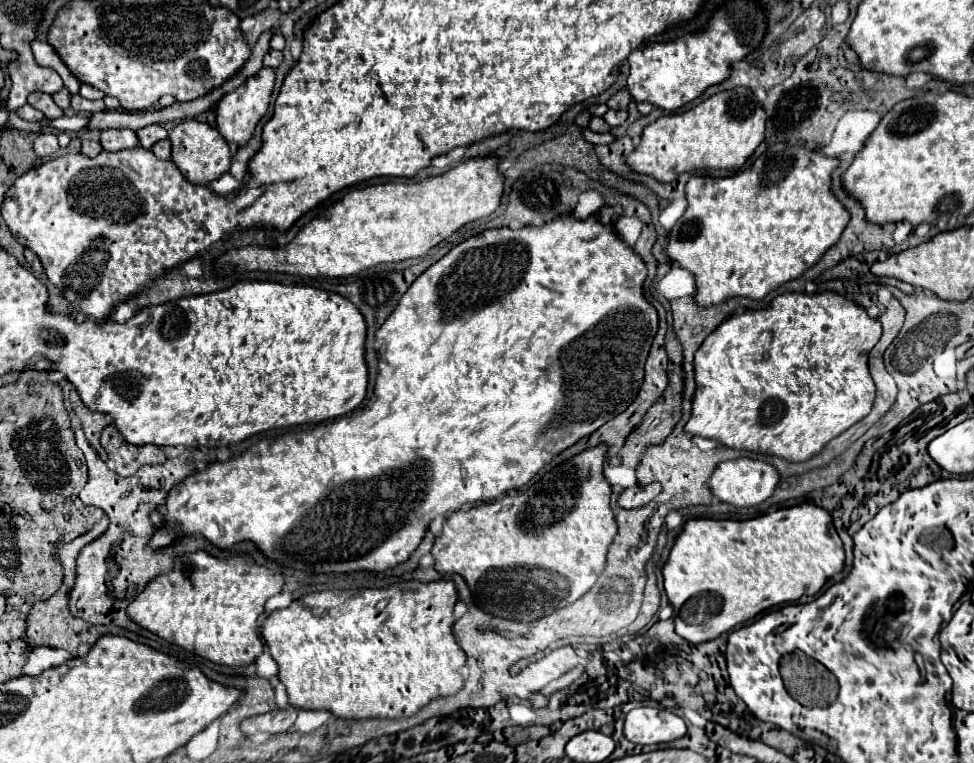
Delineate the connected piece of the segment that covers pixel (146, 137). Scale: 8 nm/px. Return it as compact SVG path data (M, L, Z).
M154 123L154 125L148 125L148 127L142 127L140 131L136 131L138 133L138 139L140 139L140 145L144 147L144 149L150 149L156 141L160 141L160 139L168 139L168 131L162 127L162 125L158 125L158 123Z

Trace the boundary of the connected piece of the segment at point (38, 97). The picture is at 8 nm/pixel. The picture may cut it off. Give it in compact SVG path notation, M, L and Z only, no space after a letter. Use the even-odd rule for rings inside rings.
M40 91L30 93L28 95L28 103L32 107L40 109L48 119L54 119L54 117L62 117L64 115L64 111L54 103L54 99L50 95L46 95L46 93L40 93Z

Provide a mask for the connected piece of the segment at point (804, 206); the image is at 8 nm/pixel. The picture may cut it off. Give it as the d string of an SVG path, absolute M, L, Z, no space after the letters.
M776 143L756 159L748 169L730 177L690 177L686 183L688 207L676 225L668 231L666 255L696 279L694 303L698 307L712 307L724 303L728 297L764 299L782 283L798 279L806 269L830 249L850 221L850 213L830 191L830 175L838 159L820 155L816 147L798 147Z

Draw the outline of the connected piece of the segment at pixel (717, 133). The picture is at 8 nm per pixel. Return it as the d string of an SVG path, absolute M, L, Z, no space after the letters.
M736 87L720 91L688 111L662 115L650 123L626 163L632 171L650 175L660 183L670 183L680 173L694 169L738 171L764 141L764 123L766 113L750 89Z

